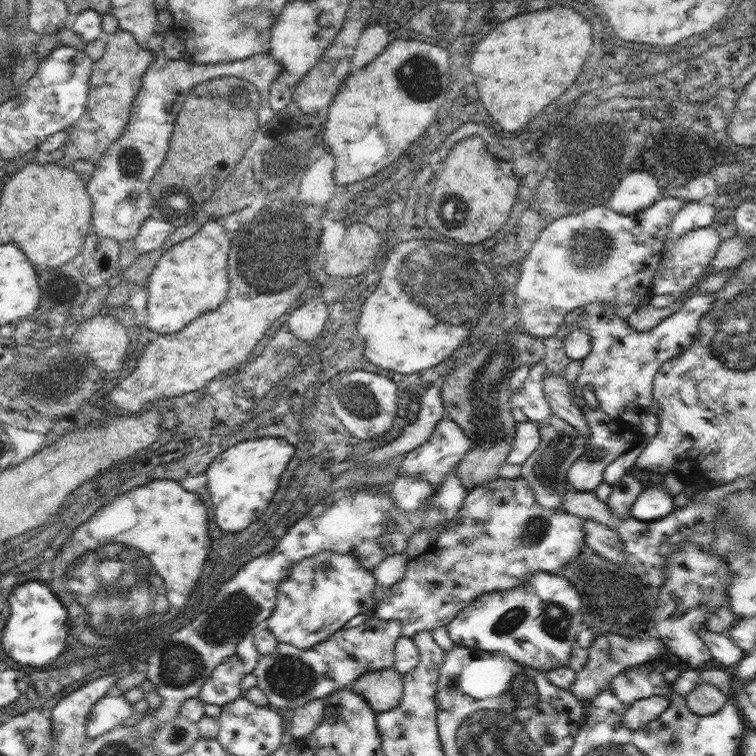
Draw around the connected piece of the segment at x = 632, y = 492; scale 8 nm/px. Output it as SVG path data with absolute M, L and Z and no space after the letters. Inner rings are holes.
M626 474L619 482L612 485L612 488L612 493L607 500L612 514L620 519L630 517L630 507L643 491L642 482L634 476Z

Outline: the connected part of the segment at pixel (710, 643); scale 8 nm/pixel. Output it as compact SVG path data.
M701 628L699 635L704 639L706 647L709 648L710 655L723 667L738 665L744 659L742 648L734 644L728 634Z

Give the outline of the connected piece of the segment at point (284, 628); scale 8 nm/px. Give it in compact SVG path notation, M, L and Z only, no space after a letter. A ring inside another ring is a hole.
M324 551L302 558L290 570L277 590L277 601L265 627L279 644L290 644L310 650L340 630L358 614L364 614L377 603L374 598L375 576L351 554Z

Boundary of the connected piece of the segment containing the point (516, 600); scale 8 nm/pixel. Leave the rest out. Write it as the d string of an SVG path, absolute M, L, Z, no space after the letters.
M538 571L516 588L481 594L447 624L447 631L454 645L504 653L519 664L546 673L570 663L576 634L583 627L582 607L582 597L567 578Z

